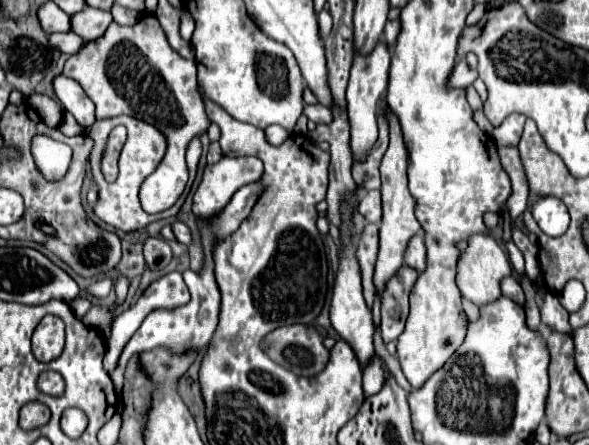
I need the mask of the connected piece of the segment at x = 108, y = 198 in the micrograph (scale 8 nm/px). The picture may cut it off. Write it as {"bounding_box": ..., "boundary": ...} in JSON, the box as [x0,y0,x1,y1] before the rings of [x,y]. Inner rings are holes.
{"bounding_box":[88,116,202,232],"boundary":[[[116,116],[116,118],[106,118],[106,120],[98,120],[94,122],[90,128],[88,128],[88,136],[94,140],[94,148],[92,148],[92,154],[90,154],[90,168],[92,168],[92,180],[96,182],[98,186],[98,202],[94,204],[94,214],[118,228],[118,230],[124,230],[124,232],[134,232],[134,230],[140,230],[140,228],[146,228],[150,222],[156,222],[156,220],[162,220],[162,218],[170,218],[170,216],[176,216],[176,212],[180,210],[182,204],[184,204],[187,195],[191,191],[193,182],[196,178],[198,163],[202,155],[202,144],[198,137],[191,140],[186,151],[186,162],[189,170],[189,180],[183,194],[178,201],[170,208],[170,210],[164,210],[160,214],[146,214],[140,206],[140,200],[138,200],[138,188],[142,186],[144,178],[150,176],[156,166],[160,164],[160,156],[166,154],[166,138],[162,136],[162,132],[144,122],[144,120],[138,120],[138,118],[132,118],[132,116]],[[116,124],[124,124],[126,130],[128,130],[128,138],[126,138],[126,144],[122,148],[122,154],[120,154],[120,162],[118,162],[118,178],[108,184],[102,174],[98,172],[98,164],[100,164],[100,158],[102,158],[102,152],[104,152],[104,144],[106,144],[106,138],[110,134],[110,130],[116,126]]]}

